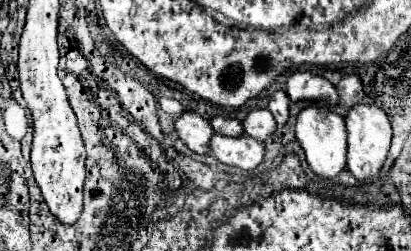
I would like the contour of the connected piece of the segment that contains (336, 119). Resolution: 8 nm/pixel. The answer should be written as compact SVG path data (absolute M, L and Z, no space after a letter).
M308 106L298 114L296 140L306 152L308 166L322 178L334 178L346 168L346 126L344 118L332 110Z

